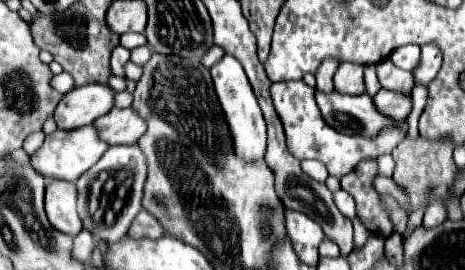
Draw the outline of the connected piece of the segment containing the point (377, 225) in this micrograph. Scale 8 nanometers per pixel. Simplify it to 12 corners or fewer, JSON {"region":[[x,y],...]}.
{"region":[[360,161],[340,179],[372,233],[388,237],[392,223],[372,187],[376,161]]}

